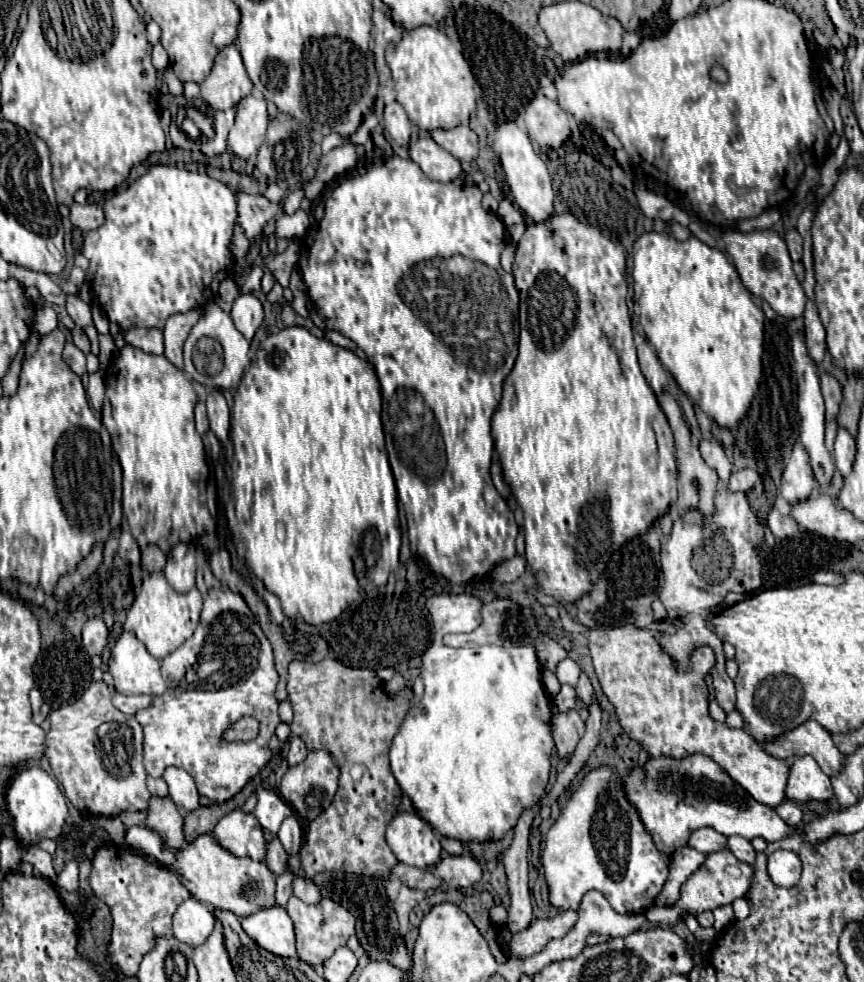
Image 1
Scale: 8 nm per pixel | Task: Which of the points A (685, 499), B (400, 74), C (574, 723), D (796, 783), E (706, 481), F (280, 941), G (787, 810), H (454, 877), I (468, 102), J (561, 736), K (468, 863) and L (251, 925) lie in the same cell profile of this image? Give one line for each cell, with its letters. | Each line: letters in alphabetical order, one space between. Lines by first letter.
A E
B I
C J
D
F L
G
H K

